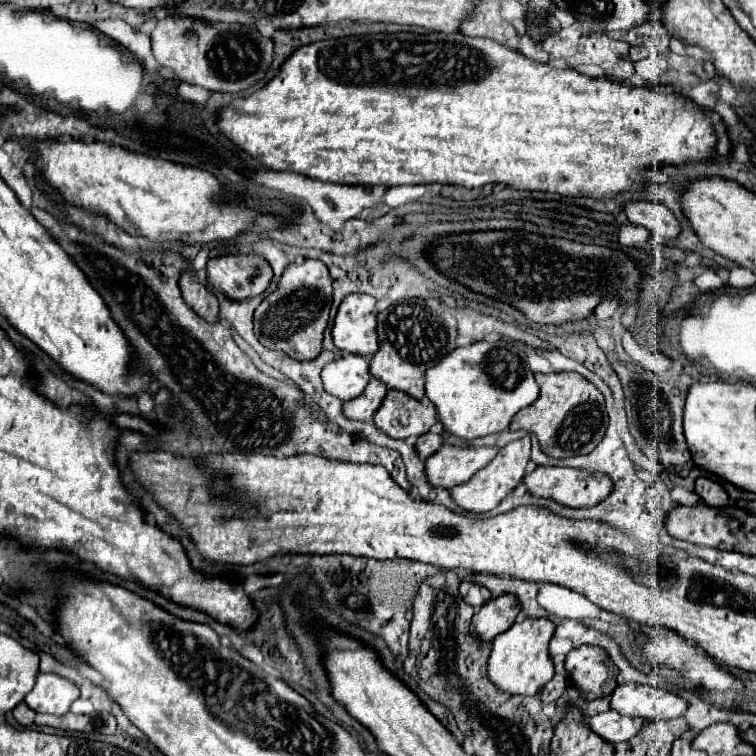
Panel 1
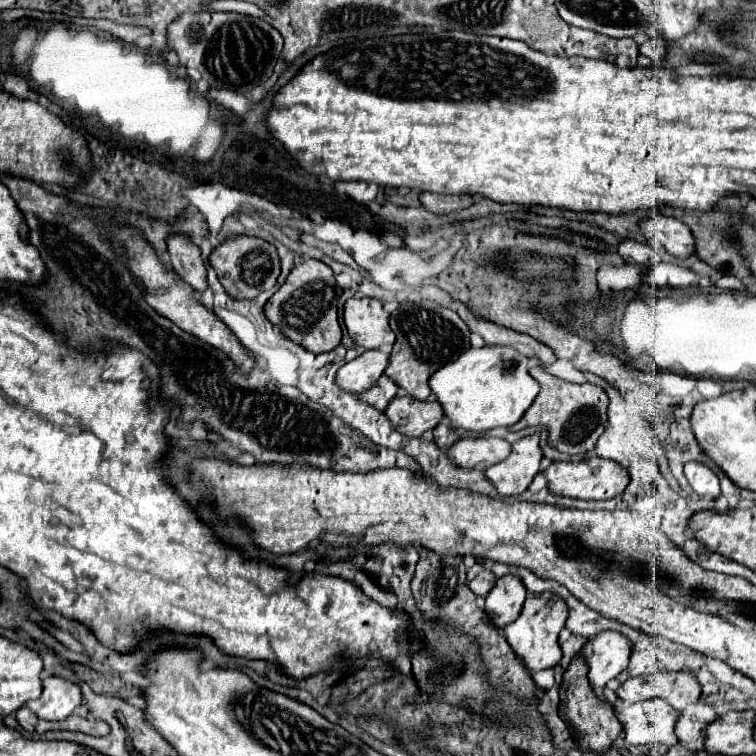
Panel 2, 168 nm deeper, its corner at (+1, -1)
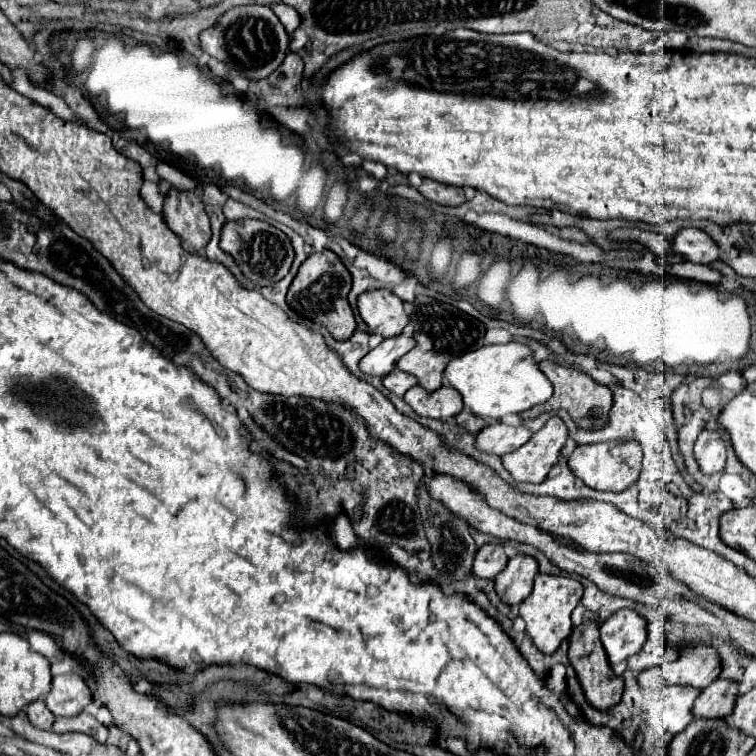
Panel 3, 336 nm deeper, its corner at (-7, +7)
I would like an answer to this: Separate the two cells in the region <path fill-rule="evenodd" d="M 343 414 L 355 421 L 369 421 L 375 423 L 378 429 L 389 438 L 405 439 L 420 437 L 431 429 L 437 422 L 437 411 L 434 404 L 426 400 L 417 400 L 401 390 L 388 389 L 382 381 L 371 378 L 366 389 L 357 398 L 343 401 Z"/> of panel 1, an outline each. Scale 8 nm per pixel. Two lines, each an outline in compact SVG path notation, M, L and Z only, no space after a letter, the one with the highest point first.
M371 378L366 389L357 398L343 401L343 414L346 418L355 421L373 421L374 413L382 405L388 387L382 381Z
M388 389L382 405L374 413L373 423L389 438L420 437L437 422L434 404L417 400L401 390Z

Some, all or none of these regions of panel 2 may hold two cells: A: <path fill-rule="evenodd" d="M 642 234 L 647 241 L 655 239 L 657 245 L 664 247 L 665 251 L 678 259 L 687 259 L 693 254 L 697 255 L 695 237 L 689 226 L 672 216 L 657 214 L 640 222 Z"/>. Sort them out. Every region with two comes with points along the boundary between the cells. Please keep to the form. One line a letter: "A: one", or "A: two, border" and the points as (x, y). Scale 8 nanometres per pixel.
A: one

